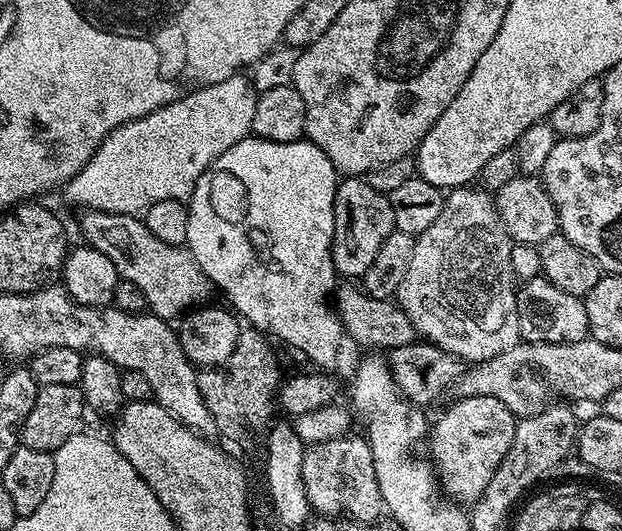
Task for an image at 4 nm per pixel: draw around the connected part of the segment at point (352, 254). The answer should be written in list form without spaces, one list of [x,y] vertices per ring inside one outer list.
[[[345,177],[338,182],[333,212],[333,264],[338,276],[353,281],[367,273],[380,246],[395,230],[395,213],[391,213],[389,196],[371,189],[363,177]]]

